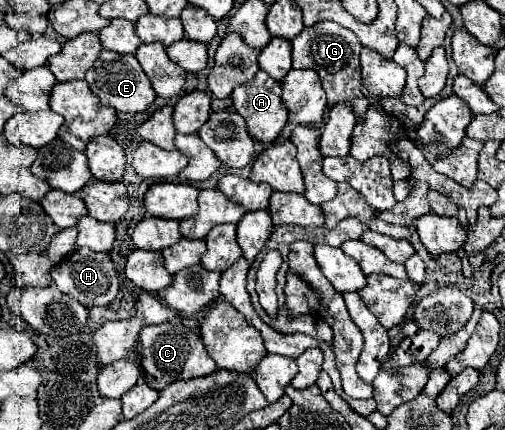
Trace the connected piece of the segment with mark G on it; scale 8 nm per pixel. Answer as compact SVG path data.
M324 20L316 26L304 28L294 40L292 40L292 66L294 68L310 68L320 74L322 88L328 96L328 104L334 106L342 100L350 100L354 106L356 120L362 120L362 114L366 112L370 100L362 94L362 80L360 80L360 50L362 44L358 42L356 34L352 30L342 28L336 22Z

